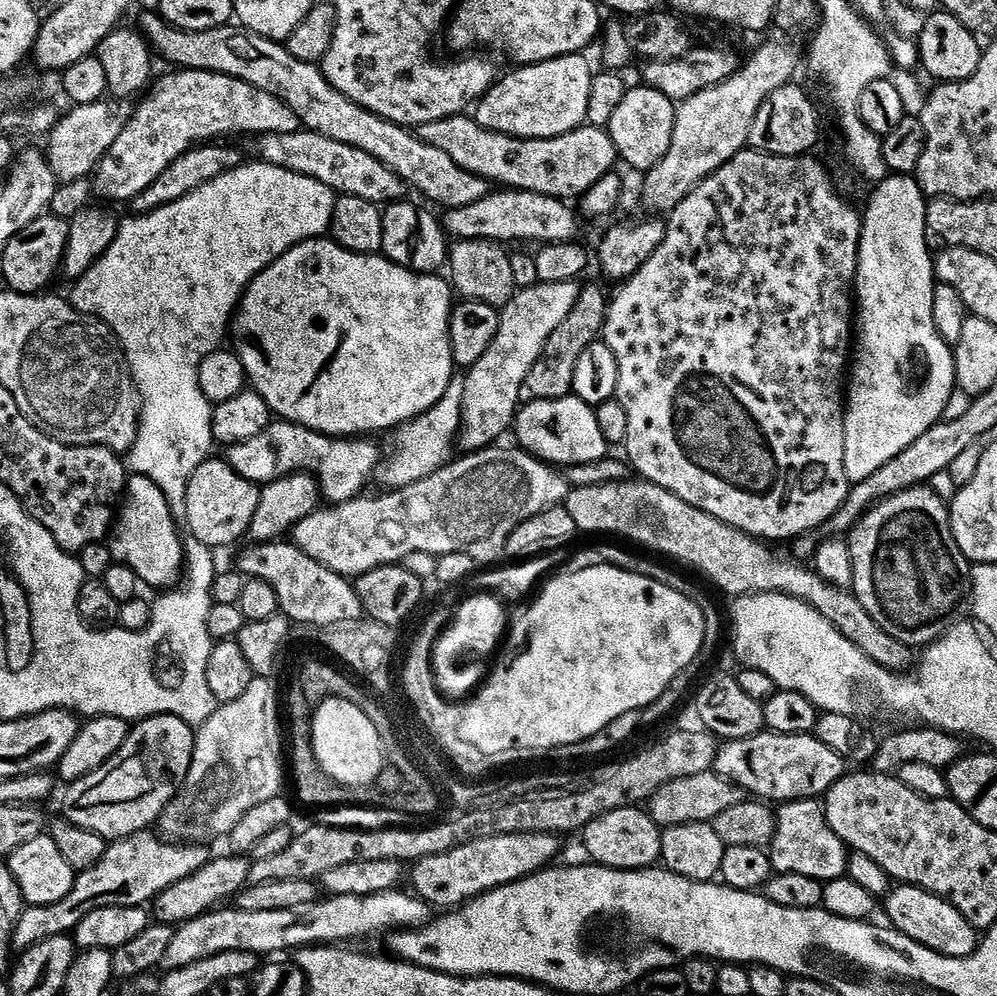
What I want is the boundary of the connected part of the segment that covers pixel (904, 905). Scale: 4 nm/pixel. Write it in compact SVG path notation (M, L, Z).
M900 884L889 891L883 904L884 912L888 915L887 923L891 927L906 938L938 954L950 958L962 958L976 950L978 929L970 922L966 922L966 918L962 918L962 914L958 914L958 910L950 906L950 902L941 900L926 890L915 888L912 884Z

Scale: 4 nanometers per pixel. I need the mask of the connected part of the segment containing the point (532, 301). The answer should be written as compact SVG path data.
M573 281L534 284L533 288L521 287L513 300L502 309L498 338L484 355L485 365L488 364L493 373L502 375L507 382L526 382L526 374L534 370L534 362L538 362L550 334L566 322L566 314L574 310L582 289L579 283Z

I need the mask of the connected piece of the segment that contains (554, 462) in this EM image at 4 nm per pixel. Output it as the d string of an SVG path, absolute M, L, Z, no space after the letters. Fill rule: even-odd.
M574 394L557 400L529 400L515 416L515 443L537 460L552 466L598 462L609 452L608 440L604 437L604 428L596 412L593 405L582 402Z

